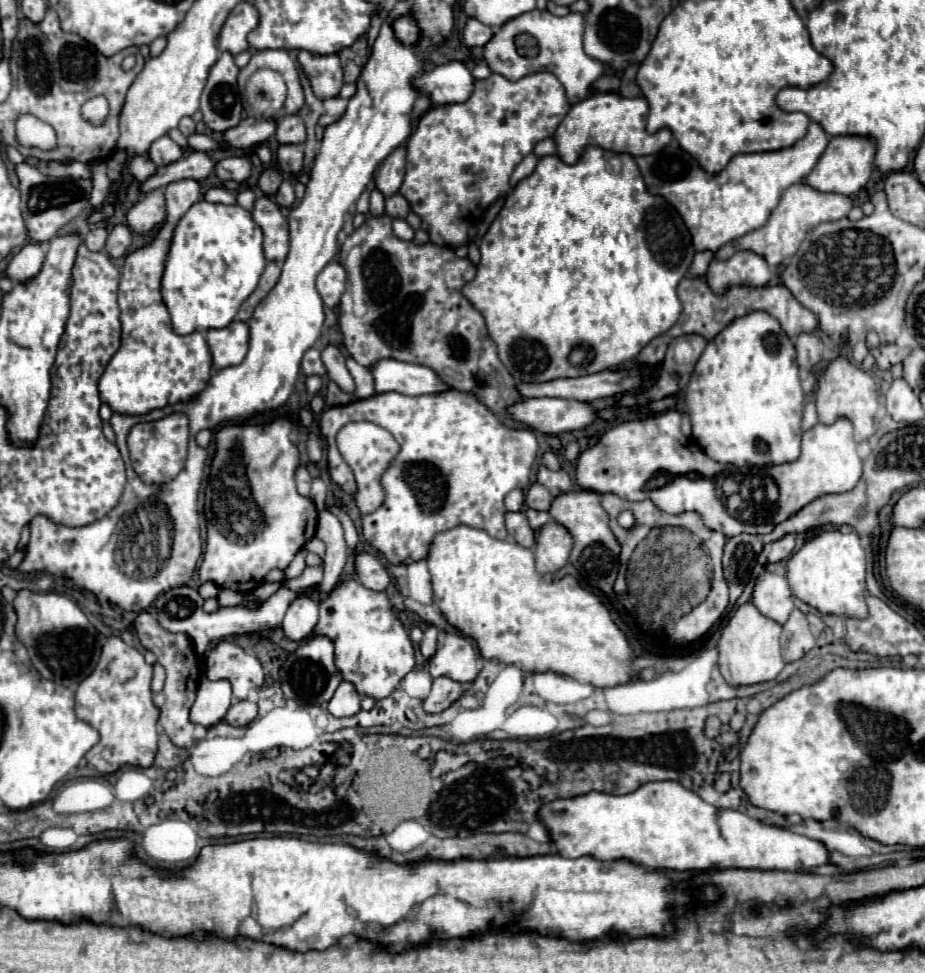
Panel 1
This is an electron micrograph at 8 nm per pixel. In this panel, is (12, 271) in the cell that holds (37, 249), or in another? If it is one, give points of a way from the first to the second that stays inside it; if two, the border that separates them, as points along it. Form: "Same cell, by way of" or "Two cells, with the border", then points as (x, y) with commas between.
Same cell, by way of (24, 261)

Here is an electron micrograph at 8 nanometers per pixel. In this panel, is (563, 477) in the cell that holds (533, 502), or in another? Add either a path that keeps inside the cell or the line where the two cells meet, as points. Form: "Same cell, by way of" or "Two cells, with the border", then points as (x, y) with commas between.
Two cells, with the border (534, 480), (536, 480), (539, 484), (542, 484), (545, 488), (547, 488), (547, 490), (551, 493), (551, 496), (553, 496), (554, 499)

